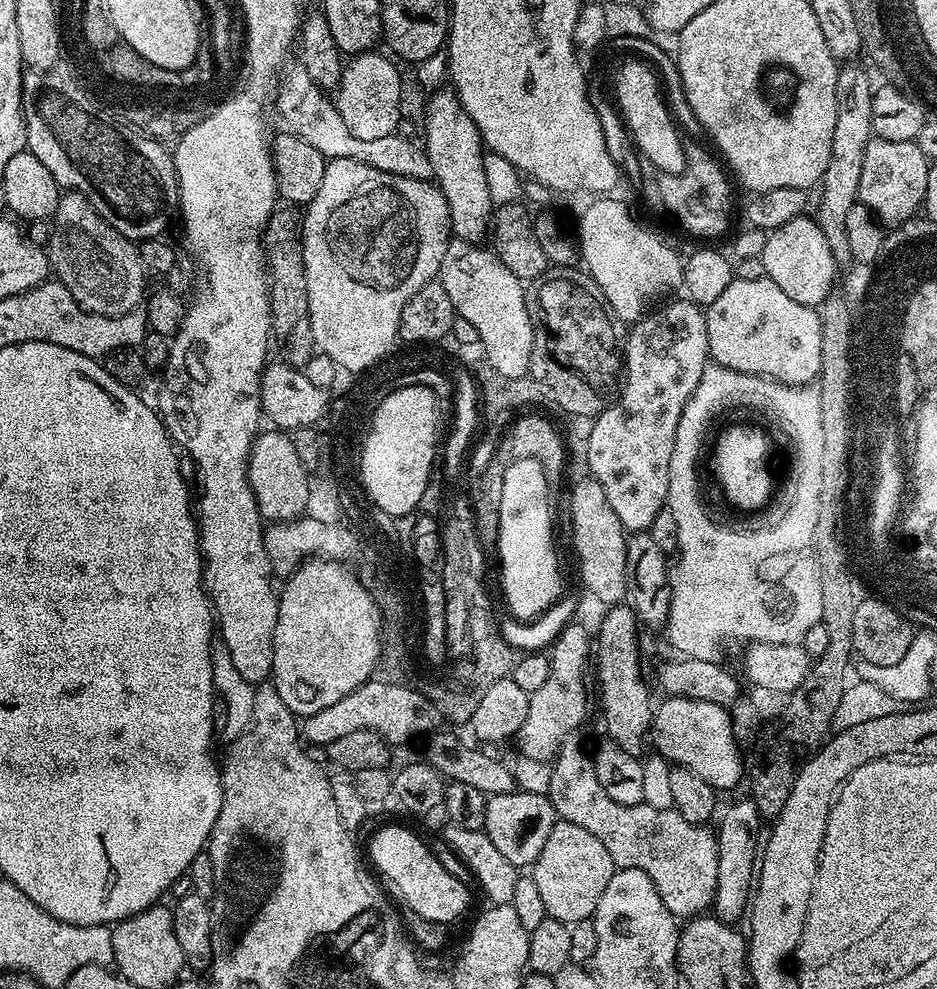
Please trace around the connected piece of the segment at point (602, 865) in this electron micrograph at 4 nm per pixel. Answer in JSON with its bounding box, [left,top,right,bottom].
[530,819,616,926]

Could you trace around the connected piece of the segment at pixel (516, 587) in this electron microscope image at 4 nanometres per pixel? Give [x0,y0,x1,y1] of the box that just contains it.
[498,458,561,622]

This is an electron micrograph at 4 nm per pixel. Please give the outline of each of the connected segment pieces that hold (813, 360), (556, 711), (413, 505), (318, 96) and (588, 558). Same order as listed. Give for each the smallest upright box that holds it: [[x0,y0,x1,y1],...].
[[706,278,822,386],[518,622,594,762],[359,386,442,517],[276,64,432,180],[568,478,630,606]]

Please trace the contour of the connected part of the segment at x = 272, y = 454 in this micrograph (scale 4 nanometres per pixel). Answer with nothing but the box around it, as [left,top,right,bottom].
[248,430,306,522]

